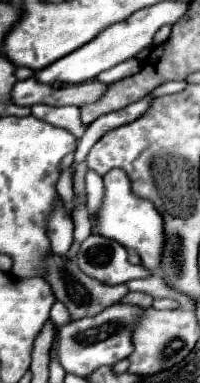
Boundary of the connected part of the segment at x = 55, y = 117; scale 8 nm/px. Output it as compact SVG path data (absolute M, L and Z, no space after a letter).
M33 105L31 107L33 115L37 119L43 119L55 127L63 127L67 129L69 133L73 133L77 139L83 137L87 125L81 123L81 117L79 117L79 107L73 107L73 105L63 105L63 107L51 107L51 105Z

